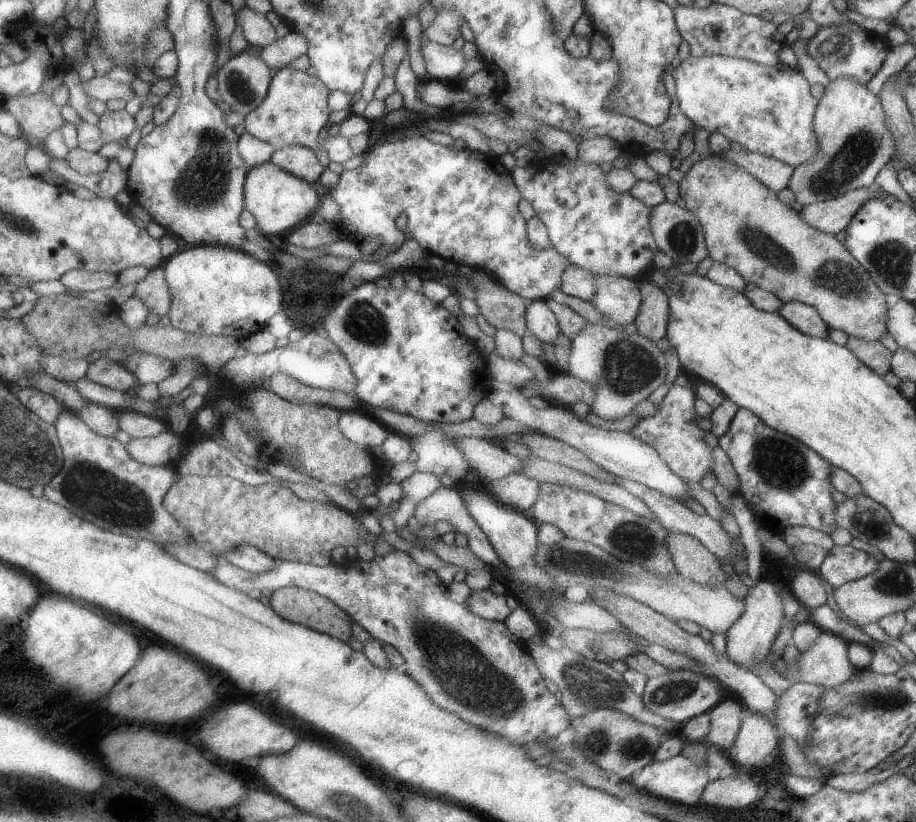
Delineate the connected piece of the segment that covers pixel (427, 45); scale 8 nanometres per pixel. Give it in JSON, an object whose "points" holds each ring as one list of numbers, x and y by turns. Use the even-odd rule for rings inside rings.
{"points":[[425,36,422,41,422,52,432,79,443,82,458,82,459,74,465,68,465,54,454,45,441,45]]}

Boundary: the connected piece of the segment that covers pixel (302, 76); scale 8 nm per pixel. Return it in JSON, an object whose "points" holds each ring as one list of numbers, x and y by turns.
{"points":[[292,65,279,69,272,79,268,98,249,115,245,117,246,133,271,144,276,150,290,145,308,147,314,152,323,149,331,161,342,165,354,152,350,140,342,136,328,136,321,142,321,130,329,127,329,88,317,77,306,71,295,69]]}

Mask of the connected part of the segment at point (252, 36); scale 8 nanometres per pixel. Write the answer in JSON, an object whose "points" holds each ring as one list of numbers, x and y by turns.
{"points":[[245,4,236,12,236,18,250,45,265,49,278,39,275,26,269,21,266,14,259,14]]}

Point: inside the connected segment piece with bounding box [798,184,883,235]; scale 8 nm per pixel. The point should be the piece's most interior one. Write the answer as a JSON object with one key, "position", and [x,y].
{"position":[831,216]}

